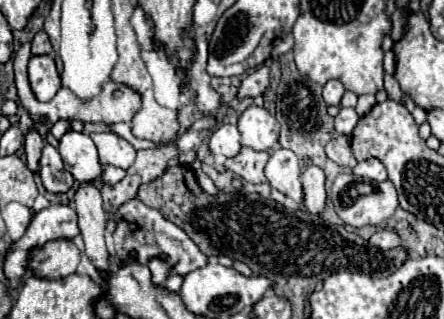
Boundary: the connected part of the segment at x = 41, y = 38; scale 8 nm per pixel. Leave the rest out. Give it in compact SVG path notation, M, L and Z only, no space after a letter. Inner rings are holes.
M38 31L36 37L32 39L32 55L48 55L48 53L52 53L50 39L46 31Z

